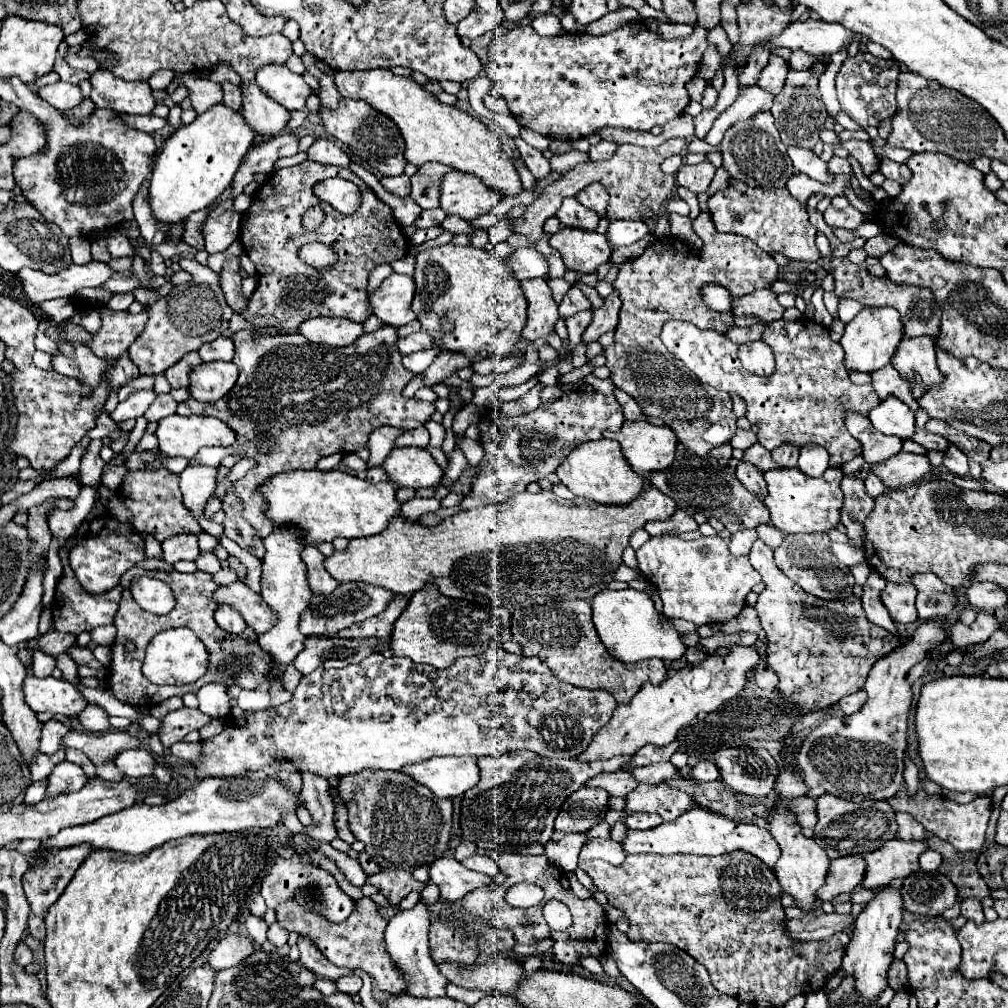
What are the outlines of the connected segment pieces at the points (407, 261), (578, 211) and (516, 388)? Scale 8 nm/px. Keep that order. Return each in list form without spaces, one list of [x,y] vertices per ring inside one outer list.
[[[411,254],[405,255],[405,257],[391,263],[393,271],[399,274],[406,274],[413,276],[415,270],[416,258]]]
[[[575,197],[563,199],[563,205],[555,213],[555,217],[561,221],[561,227],[577,227],[577,229],[587,229],[587,231],[593,231],[599,223],[599,215],[579,205]]]
[[[536,373],[529,381],[521,385],[505,386],[505,402],[513,401],[523,396],[527,391],[534,387],[538,383],[538,374]]]

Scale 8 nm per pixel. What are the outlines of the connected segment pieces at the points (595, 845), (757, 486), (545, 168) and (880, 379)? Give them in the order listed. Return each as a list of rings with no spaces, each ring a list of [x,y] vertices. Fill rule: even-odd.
[[[593,839],[583,845],[579,859],[583,861],[603,859],[603,861],[609,861],[611,865],[621,865],[621,861],[625,859],[625,853],[623,849],[619,849],[619,843],[613,839]]]
[[[739,463],[737,465],[737,477],[739,477],[741,485],[747,491],[751,491],[753,495],[767,495],[767,485],[763,479],[763,473],[759,473],[759,469],[755,469],[753,465]]]
[[[515,137],[515,143],[517,143],[517,149],[519,149],[519,153],[521,153],[521,157],[523,157],[527,169],[533,173],[535,179],[543,179],[543,177],[547,177],[547,175],[551,173],[551,165],[549,165],[549,161],[543,157],[541,151],[537,151],[537,149],[531,147],[531,145],[527,145],[521,137]]]
[[[885,365],[883,369],[873,373],[873,387],[881,399],[887,399],[889,395],[893,395],[893,397],[899,397],[901,401],[905,401],[913,411],[919,409],[917,399],[911,393],[909,381],[905,377],[901,377],[891,365]]]

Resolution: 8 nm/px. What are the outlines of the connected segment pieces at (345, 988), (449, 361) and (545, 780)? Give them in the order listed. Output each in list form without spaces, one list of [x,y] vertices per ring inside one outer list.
[[[351,975],[351,977],[341,977],[341,979],[337,979],[335,985],[337,985],[339,991],[343,991],[343,993],[347,993],[347,995],[355,995],[355,993],[359,993],[363,981],[361,981],[361,977]]]
[[[439,351],[435,361],[427,367],[427,371],[423,371],[423,383],[425,387],[433,387],[443,383],[445,379],[449,379],[451,375],[455,375],[459,369],[469,367],[471,363],[465,357],[459,357],[457,353],[443,353]]]
[[[513,751],[501,757],[479,757],[477,765],[481,769],[481,779],[471,787],[461,801],[461,831],[463,839],[473,841],[479,847],[521,853],[521,855],[541,855],[543,845],[553,835],[553,821],[563,805],[563,801],[581,789],[587,779],[621,769],[631,757],[615,757],[611,761],[595,761],[591,765],[581,765],[577,759],[547,759],[531,751]]]

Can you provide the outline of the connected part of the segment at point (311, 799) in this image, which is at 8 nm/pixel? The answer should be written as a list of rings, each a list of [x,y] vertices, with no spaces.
[[[303,773],[303,803],[311,813],[315,825],[307,827],[307,833],[317,841],[337,839],[337,829],[333,827],[333,801],[329,795],[329,781],[317,773]]]

